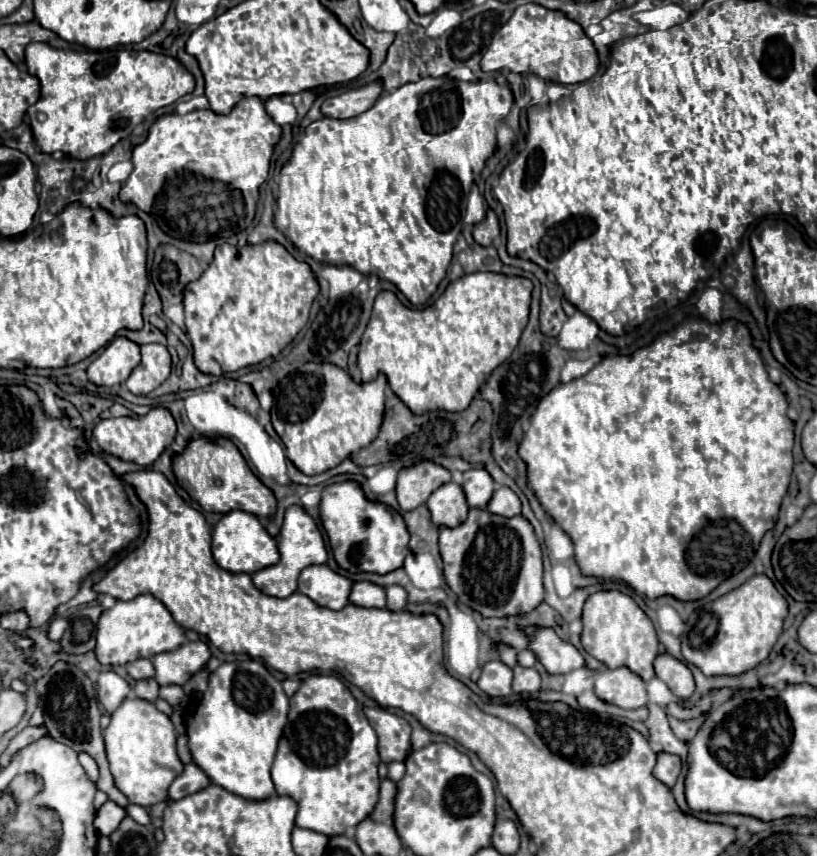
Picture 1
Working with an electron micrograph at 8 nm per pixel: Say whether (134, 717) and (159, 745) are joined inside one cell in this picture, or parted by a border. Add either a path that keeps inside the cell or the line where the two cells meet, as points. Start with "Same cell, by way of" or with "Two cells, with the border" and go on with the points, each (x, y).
Same cell, by way of (147, 731)

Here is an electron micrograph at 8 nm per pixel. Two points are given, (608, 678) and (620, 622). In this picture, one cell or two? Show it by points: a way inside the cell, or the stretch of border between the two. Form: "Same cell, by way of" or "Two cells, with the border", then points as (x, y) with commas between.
Two cells, with the border (603, 667), (617, 669), (617, 667), (627, 666), (631, 671), (637, 673), (643, 681), (647, 682)

